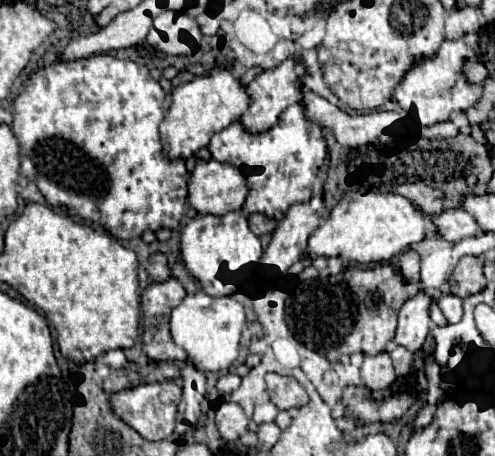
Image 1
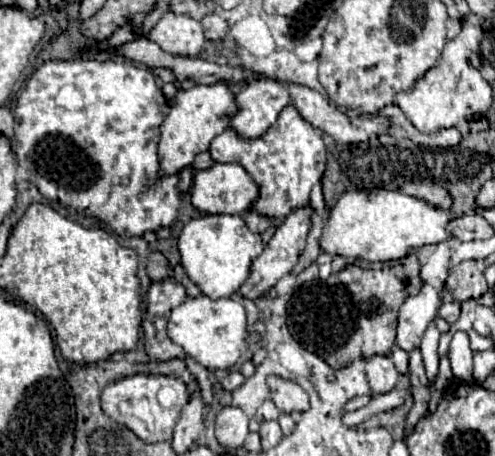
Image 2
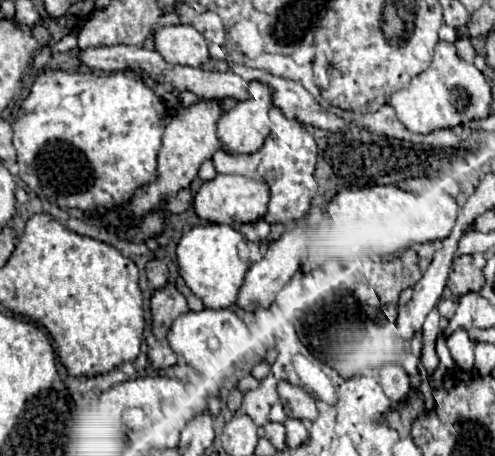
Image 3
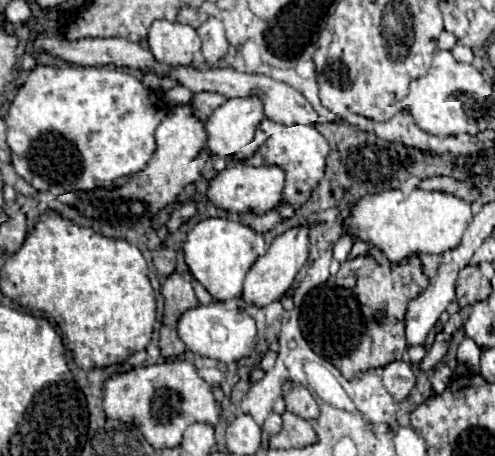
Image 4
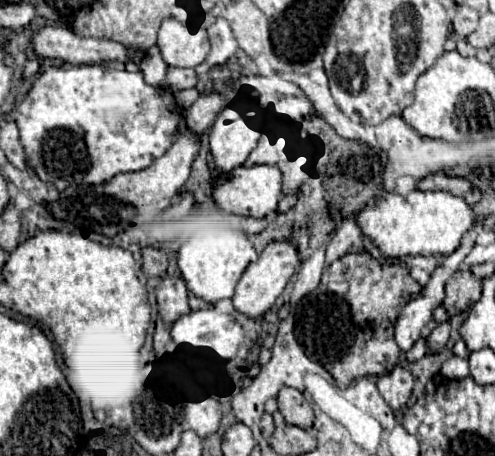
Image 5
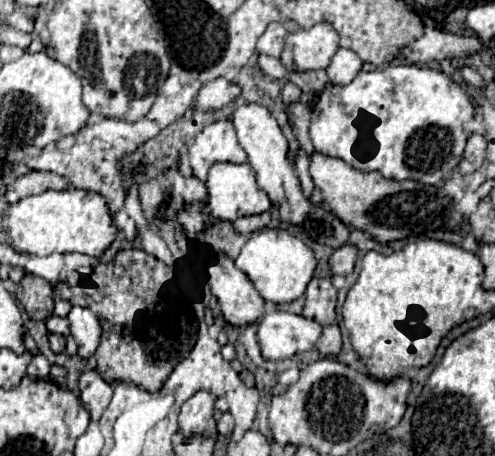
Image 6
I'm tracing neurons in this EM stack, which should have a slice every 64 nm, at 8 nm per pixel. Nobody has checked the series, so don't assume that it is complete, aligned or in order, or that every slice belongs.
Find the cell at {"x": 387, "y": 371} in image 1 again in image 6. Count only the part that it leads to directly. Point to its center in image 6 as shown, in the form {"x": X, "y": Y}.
{"x": 95, "y": 394}

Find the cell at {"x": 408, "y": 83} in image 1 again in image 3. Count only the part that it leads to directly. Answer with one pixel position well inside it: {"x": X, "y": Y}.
{"x": 449, "y": 94}

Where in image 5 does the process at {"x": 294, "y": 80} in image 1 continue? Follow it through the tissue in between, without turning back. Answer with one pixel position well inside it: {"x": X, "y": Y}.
{"x": 237, "y": 131}

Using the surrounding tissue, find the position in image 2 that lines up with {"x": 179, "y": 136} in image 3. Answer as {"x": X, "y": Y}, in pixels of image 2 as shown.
{"x": 179, "y": 127}

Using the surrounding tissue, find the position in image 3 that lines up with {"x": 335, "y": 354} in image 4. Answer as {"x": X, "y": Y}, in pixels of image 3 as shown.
{"x": 335, "y": 360}

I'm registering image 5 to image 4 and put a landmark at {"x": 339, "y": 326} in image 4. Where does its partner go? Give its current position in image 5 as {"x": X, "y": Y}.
{"x": 331, "y": 328}

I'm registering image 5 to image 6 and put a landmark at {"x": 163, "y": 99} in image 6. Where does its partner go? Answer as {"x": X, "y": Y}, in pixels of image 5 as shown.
{"x": 331, "y": 99}

